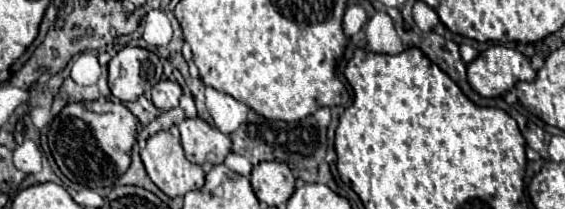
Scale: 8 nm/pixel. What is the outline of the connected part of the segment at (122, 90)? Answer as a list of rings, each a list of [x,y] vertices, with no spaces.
[[[122,48],[108,64],[108,86],[122,100],[136,100],[160,78],[160,60],[144,48]]]

